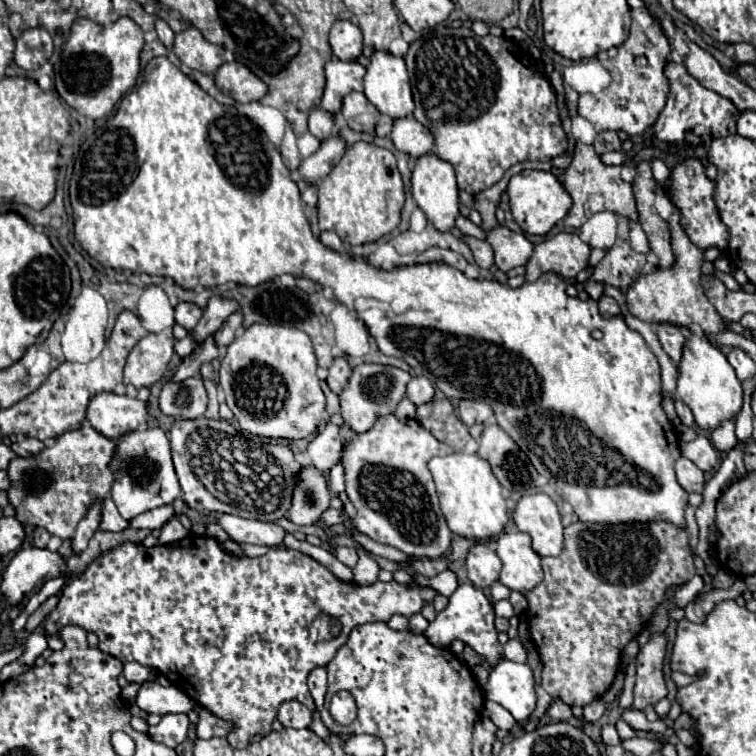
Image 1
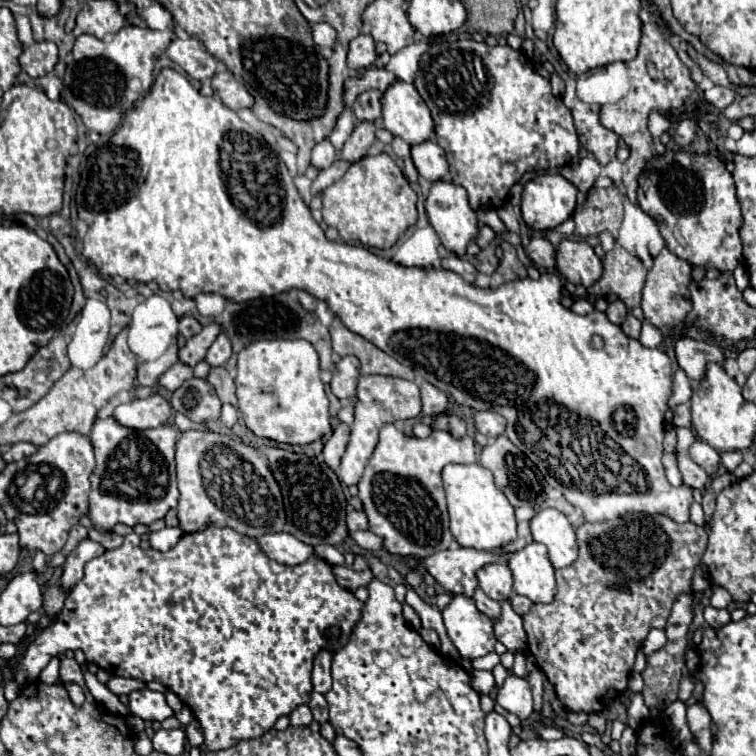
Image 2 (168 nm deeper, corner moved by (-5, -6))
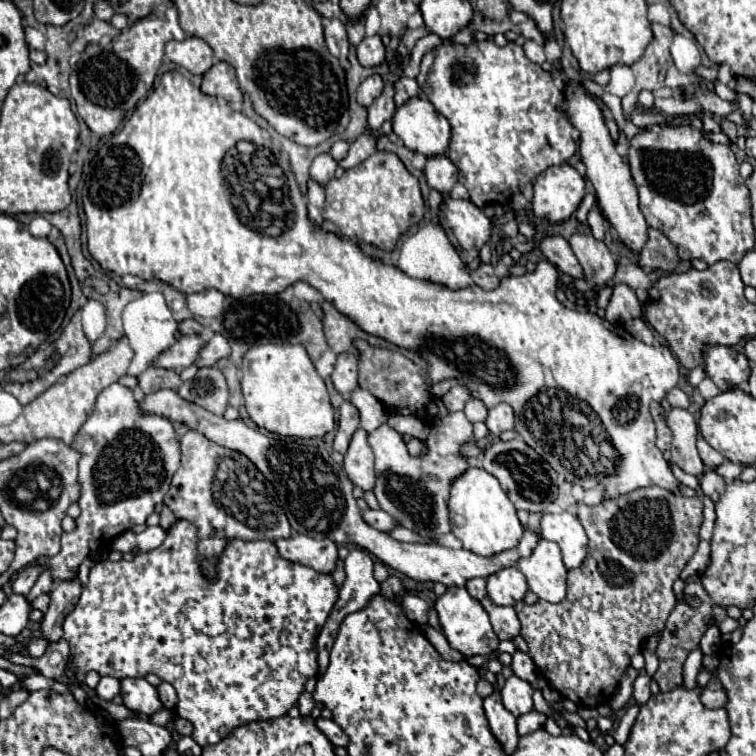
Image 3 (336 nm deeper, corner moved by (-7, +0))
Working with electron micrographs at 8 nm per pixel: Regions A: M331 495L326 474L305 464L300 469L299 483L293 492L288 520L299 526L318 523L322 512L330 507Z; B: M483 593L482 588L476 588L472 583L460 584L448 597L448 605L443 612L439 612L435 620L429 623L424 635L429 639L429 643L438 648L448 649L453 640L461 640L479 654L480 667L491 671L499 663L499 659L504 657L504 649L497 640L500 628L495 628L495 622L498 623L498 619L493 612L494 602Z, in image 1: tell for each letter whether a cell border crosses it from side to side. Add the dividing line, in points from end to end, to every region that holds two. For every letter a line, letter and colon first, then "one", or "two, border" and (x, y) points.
A: one
B: one

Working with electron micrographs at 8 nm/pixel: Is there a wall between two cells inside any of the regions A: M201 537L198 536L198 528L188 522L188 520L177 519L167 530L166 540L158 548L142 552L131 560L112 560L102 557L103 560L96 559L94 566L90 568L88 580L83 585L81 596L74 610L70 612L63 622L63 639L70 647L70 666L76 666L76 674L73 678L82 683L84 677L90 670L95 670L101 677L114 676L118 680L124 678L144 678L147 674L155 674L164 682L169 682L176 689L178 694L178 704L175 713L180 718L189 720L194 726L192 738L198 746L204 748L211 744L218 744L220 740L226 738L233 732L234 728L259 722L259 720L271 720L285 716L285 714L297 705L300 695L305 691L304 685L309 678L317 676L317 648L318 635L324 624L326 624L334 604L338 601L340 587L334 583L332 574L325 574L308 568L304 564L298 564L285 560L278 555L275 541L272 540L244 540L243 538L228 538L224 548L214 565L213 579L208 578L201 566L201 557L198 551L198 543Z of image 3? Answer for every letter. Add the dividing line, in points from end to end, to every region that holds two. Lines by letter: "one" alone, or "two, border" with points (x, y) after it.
A: one

